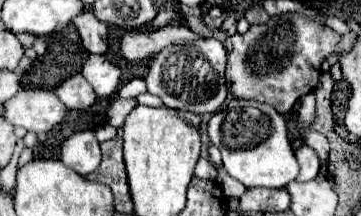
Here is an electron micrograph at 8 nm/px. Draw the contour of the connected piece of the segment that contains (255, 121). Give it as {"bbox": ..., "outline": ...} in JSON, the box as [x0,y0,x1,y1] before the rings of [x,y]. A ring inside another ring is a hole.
{"bbox":[207,99,299,189],"outline":[[[231,99],[223,111],[215,113],[207,123],[207,135],[211,145],[219,147],[223,155],[225,171],[241,181],[247,189],[269,187],[283,189],[299,175],[299,163],[287,139],[287,125],[271,105],[259,101]]]}

